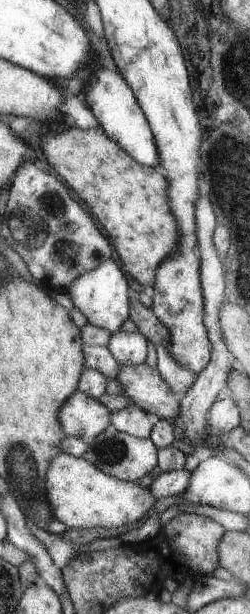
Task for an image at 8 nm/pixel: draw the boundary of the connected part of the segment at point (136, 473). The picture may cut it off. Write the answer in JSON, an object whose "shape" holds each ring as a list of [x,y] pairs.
{"shape":[[[110,423],[107,428],[88,441],[86,452],[81,456],[108,476],[135,482],[148,474],[158,461],[158,448],[149,437],[140,438],[118,432]]]}

